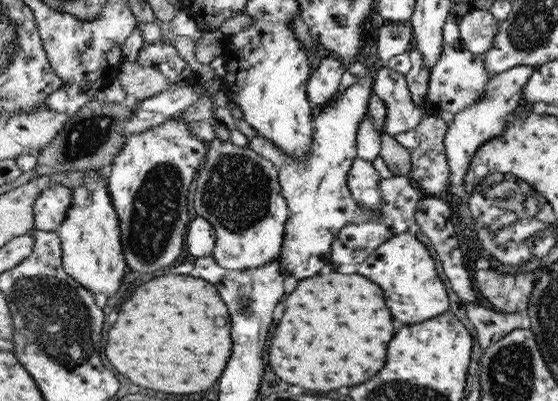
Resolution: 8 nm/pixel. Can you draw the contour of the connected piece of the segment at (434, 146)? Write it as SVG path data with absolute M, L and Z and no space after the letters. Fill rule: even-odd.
M430 114L422 117L420 123L412 130L393 136L410 154L412 169L407 177L427 196L444 192L450 185L450 167L447 163L445 149L445 136L448 127L449 122Z

